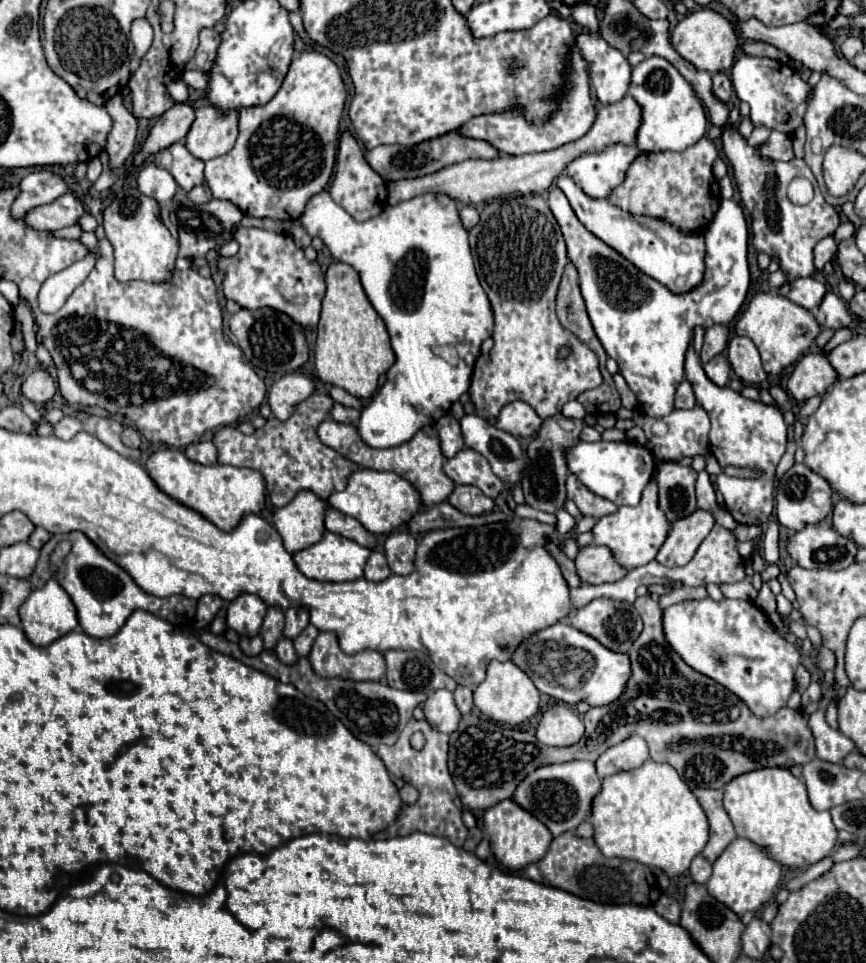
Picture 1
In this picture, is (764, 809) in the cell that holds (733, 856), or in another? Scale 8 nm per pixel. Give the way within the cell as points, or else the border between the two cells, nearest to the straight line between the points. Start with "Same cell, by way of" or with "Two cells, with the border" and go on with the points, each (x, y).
Two cells, with the border (737, 837), (745, 837), (765, 848), (787, 871)

